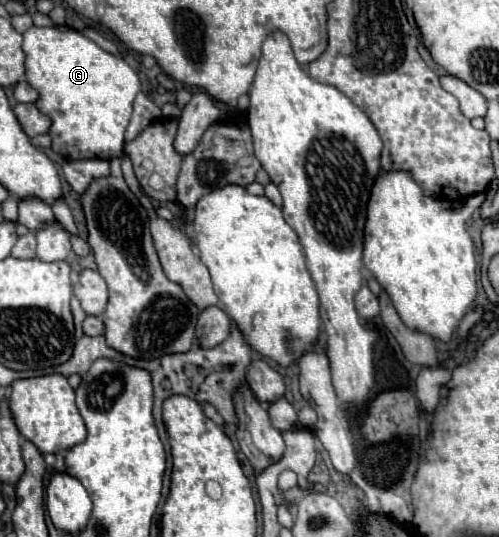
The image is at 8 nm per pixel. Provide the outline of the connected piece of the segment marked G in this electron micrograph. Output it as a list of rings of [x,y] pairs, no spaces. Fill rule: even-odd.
[[[32,25],[24,33],[26,53],[26,79],[40,93],[36,101],[38,109],[52,119],[50,137],[52,149],[66,159],[114,159],[124,151],[124,131],[132,115],[132,103],[140,91],[140,79],[136,71],[120,57],[98,47],[92,39],[78,33],[76,29],[58,27],[36,27]]]

